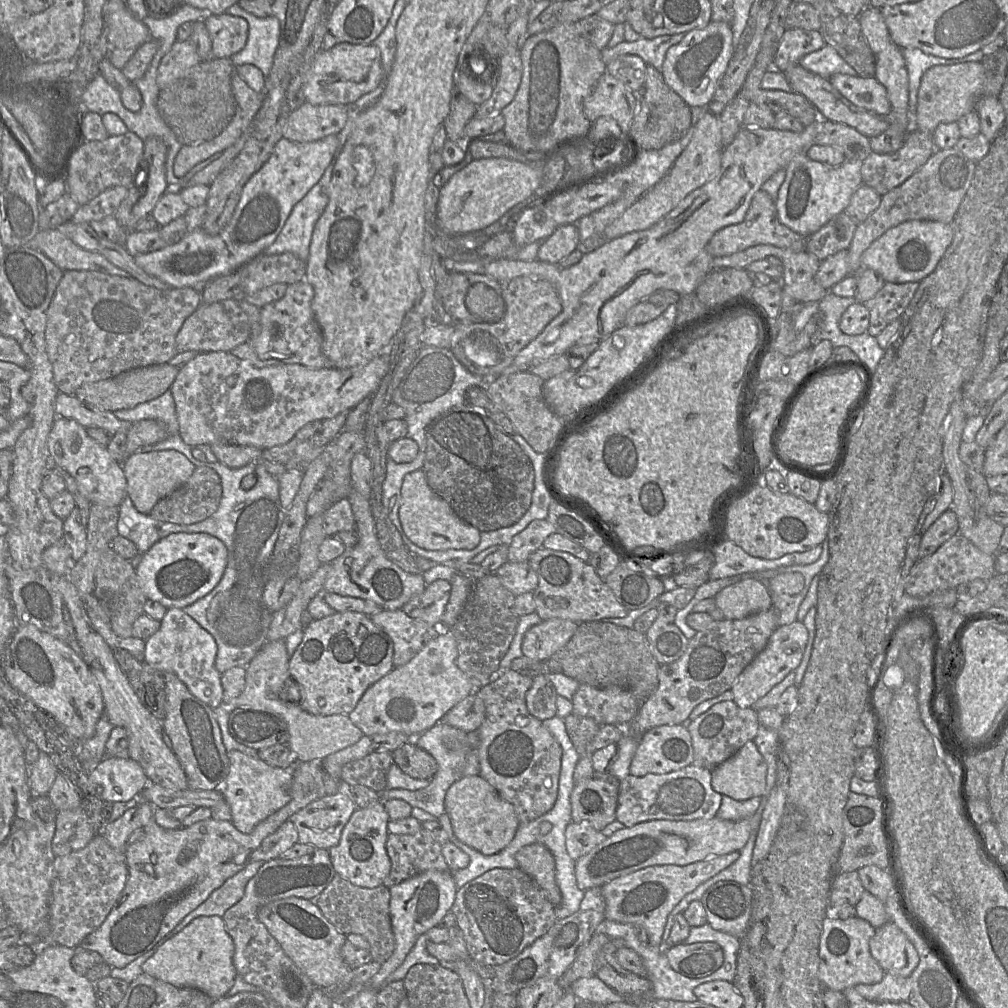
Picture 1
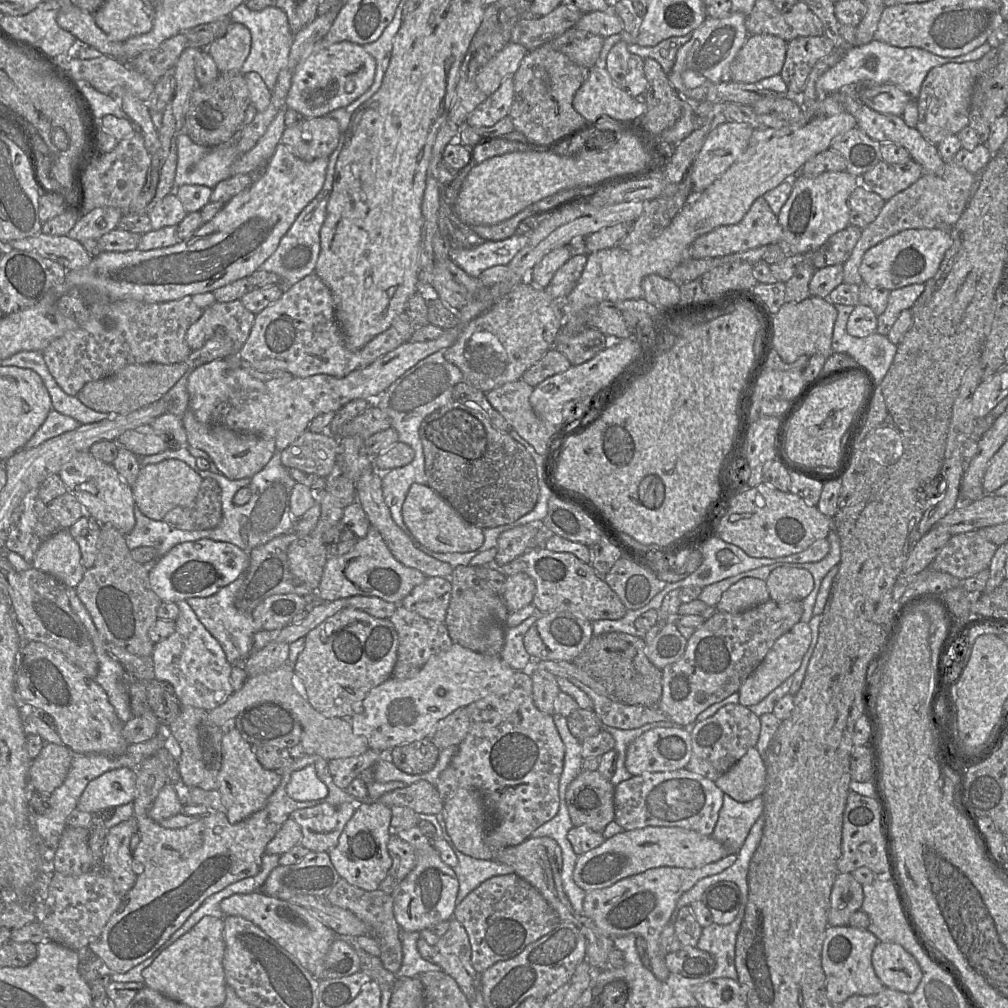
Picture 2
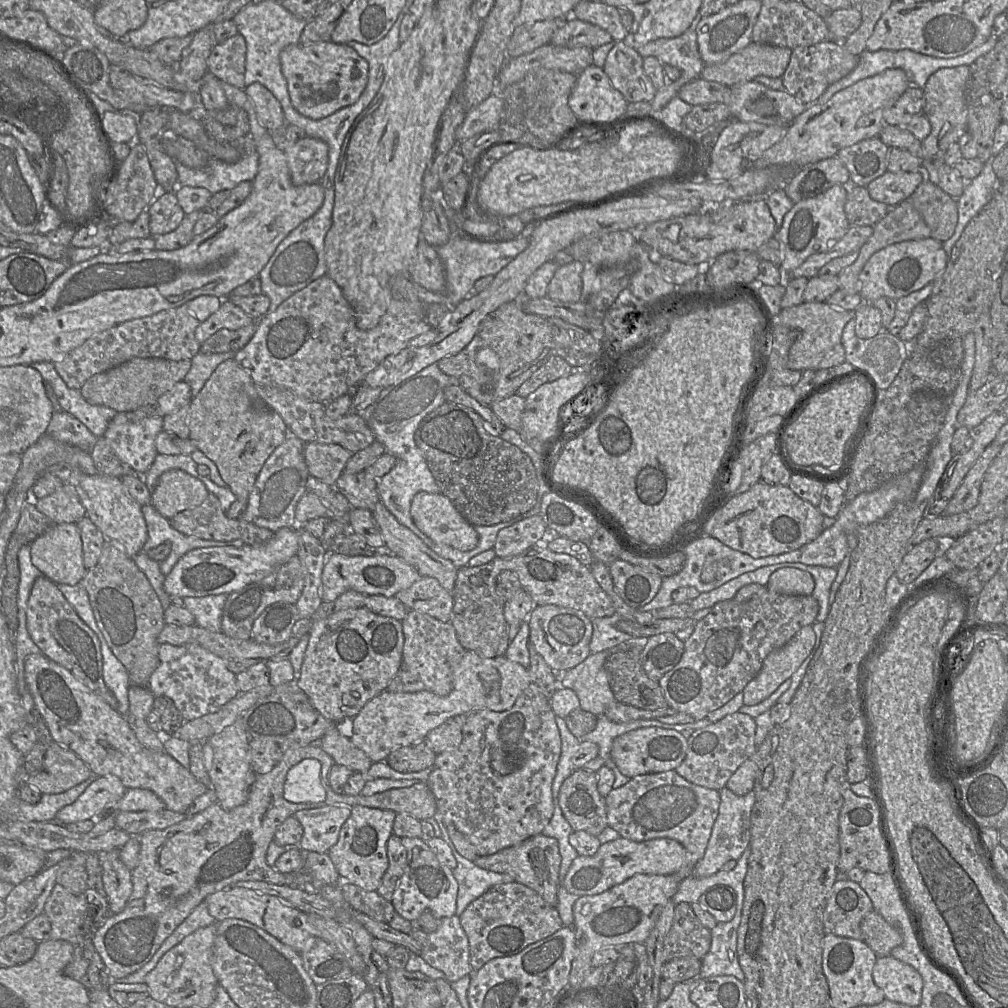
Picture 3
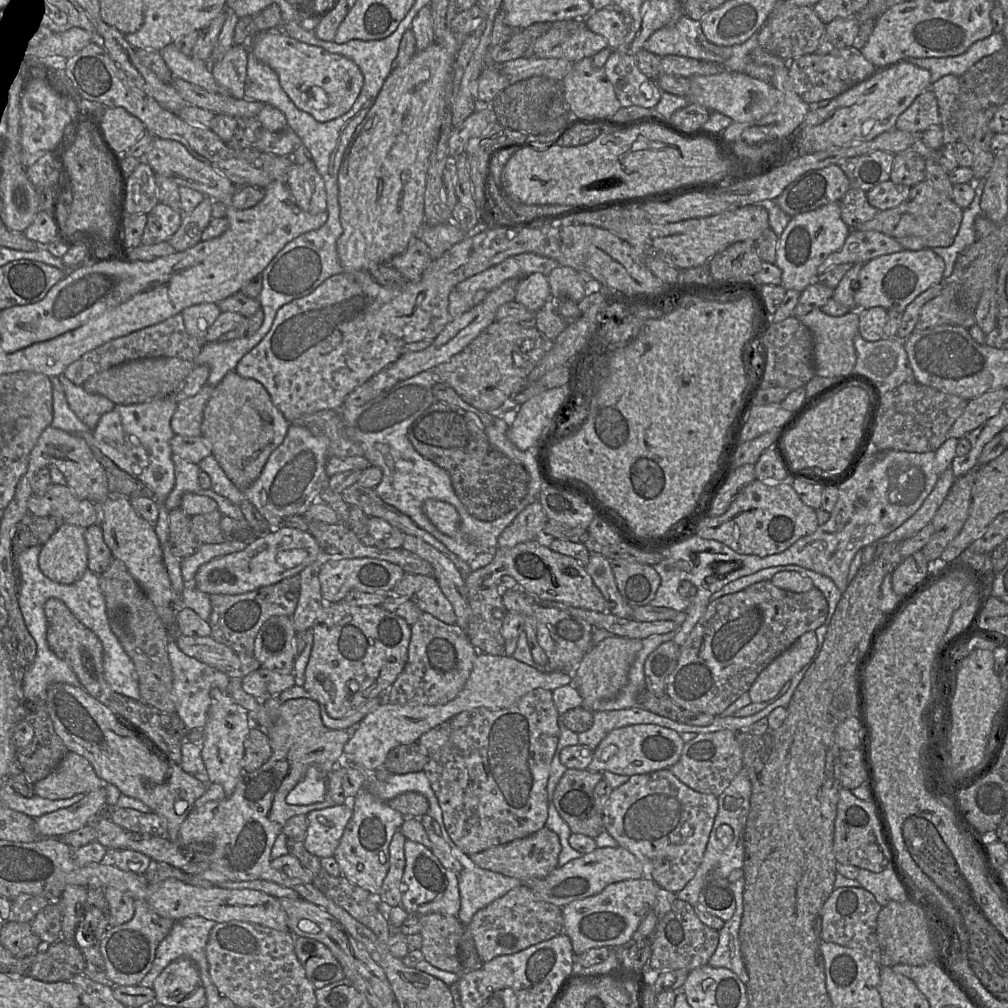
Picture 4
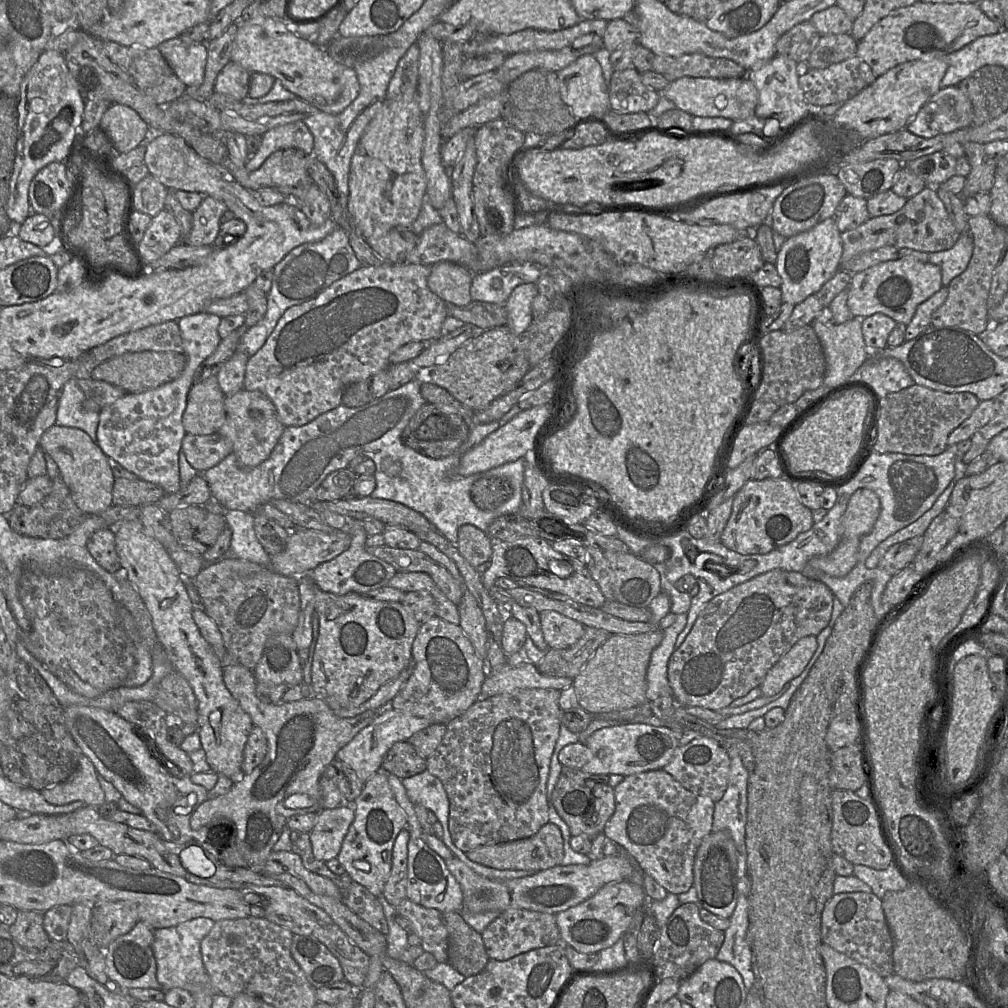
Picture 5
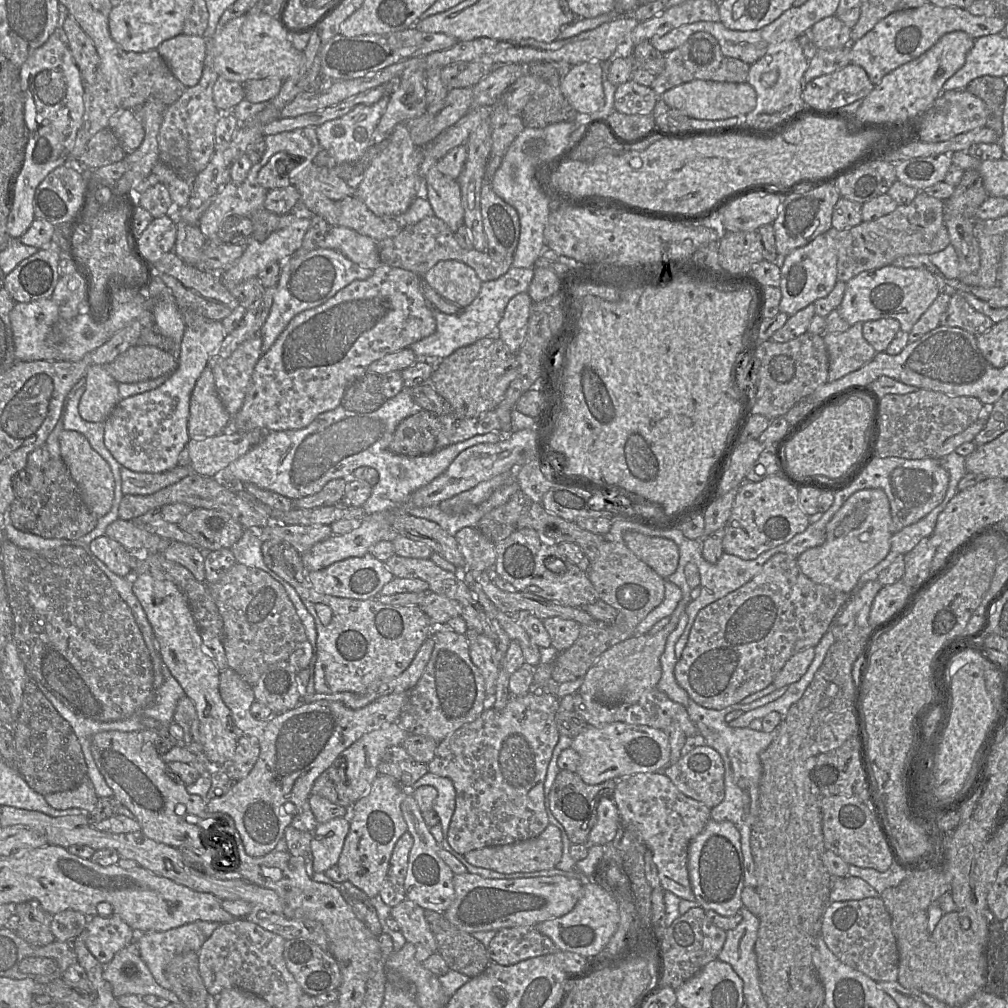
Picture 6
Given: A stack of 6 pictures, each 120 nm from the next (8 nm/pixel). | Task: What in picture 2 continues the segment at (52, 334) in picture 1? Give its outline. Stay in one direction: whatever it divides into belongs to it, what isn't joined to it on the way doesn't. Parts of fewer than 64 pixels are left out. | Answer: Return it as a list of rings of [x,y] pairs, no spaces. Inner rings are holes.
[[[82,288],[71,289],[58,300],[57,304],[59,311],[74,319],[78,327],[53,340],[41,353],[51,376],[70,396],[76,396],[86,383],[107,378],[132,364],[186,362],[192,351],[186,342],[186,332],[203,313],[190,295],[162,303],[136,300],[112,301],[94,290]]]

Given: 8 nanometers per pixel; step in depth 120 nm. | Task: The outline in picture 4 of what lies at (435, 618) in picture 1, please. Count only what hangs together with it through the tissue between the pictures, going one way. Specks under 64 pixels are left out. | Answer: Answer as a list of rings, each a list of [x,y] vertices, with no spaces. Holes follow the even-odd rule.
[[[405,574],[394,586],[392,593],[409,598],[423,613],[429,613],[445,624],[453,625],[457,622],[452,604],[432,576]]]

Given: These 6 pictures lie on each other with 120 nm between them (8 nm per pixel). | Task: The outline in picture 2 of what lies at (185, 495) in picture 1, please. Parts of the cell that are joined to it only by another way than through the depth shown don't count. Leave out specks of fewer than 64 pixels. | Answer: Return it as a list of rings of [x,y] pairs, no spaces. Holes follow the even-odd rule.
[[[205,478],[196,499],[186,507],[175,507],[163,522],[184,531],[209,530],[216,528],[222,520],[221,489],[213,478]]]

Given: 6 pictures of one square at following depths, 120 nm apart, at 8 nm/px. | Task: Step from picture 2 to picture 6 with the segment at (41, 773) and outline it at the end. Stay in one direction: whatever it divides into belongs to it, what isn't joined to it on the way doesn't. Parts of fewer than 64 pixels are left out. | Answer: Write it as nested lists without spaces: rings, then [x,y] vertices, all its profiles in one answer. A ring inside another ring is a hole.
[[[89,777],[72,790],[47,794],[44,798],[57,810],[79,808],[85,813],[91,812],[98,802],[98,796]]]

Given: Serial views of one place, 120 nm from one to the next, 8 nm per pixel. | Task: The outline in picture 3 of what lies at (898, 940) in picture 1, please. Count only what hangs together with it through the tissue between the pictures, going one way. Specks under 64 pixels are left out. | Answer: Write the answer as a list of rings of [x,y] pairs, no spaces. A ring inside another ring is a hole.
[[[891,955],[878,957],[873,967],[872,978],[877,987],[883,991],[885,999],[912,1007],[920,1004],[923,980],[912,966]]]

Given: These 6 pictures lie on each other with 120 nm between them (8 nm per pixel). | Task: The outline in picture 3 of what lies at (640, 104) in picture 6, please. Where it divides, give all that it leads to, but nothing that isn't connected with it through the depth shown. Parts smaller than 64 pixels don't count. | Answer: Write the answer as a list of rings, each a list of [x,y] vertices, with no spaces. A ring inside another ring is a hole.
[[[623,41],[609,51],[603,70],[628,103],[654,99],[657,90],[644,72],[643,57]]]

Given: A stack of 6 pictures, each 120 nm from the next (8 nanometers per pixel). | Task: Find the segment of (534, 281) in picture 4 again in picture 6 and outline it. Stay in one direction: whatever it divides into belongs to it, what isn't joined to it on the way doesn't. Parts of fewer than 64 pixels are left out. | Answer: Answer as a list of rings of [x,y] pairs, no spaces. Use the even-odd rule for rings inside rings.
[[[528,292],[515,295],[507,304],[495,334],[507,349],[517,353],[523,345],[527,330],[532,299]]]

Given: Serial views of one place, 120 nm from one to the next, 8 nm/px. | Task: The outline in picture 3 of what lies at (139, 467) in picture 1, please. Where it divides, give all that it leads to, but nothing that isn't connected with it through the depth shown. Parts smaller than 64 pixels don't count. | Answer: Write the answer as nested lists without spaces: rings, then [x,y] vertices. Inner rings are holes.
[[[168,470],[151,493],[151,505],[165,518],[201,505],[209,492],[204,483],[185,471]]]

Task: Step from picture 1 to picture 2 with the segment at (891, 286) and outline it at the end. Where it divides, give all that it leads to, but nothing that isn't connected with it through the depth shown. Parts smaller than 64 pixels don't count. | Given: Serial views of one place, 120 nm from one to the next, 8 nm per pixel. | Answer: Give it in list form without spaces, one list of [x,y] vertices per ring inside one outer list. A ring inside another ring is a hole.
[[[911,284],[890,291],[885,311],[878,316],[876,332],[887,336],[893,324],[904,309],[910,309],[923,293],[925,284]]]

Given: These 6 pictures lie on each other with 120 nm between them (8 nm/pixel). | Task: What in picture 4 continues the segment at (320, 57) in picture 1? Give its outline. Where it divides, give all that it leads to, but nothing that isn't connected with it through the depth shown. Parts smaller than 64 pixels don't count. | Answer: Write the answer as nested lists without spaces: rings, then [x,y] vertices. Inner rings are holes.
[[[272,28],[257,33],[247,48],[260,62],[277,73],[280,86],[295,106],[319,122],[330,121],[348,112],[363,87],[363,74],[351,59],[300,42],[282,29]]]

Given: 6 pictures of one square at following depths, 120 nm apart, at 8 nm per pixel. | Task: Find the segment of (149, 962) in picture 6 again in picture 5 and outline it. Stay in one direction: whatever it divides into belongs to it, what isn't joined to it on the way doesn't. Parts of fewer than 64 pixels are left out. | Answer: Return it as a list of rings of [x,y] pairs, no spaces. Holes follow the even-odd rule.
[[[199,917],[175,926],[154,930],[152,950],[156,960],[156,977],[160,989],[167,991],[172,988],[183,988],[190,993],[200,988],[213,989],[204,967],[201,942],[211,931],[214,923],[210,918]]]

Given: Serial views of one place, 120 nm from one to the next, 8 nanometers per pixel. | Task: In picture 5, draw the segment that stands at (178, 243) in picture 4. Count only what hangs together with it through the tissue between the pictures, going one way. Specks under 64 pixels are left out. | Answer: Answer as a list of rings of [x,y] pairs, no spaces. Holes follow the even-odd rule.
[[[204,196],[192,212],[193,221],[189,235],[181,242],[190,246],[211,246],[220,230],[220,218],[228,210],[226,205],[211,196]]]

